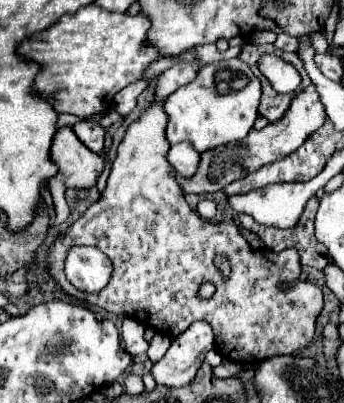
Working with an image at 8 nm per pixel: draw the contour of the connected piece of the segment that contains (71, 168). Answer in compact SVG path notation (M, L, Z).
M60 128L52 140L52 160L58 164L58 174L50 180L50 194L54 198L54 206L56 206L55 224L64 223L69 214L70 208L65 200L64 192L66 188L92 188L98 184L98 176L104 172L104 160L100 158L100 154L94 154L92 150L88 150L72 132L72 128Z

